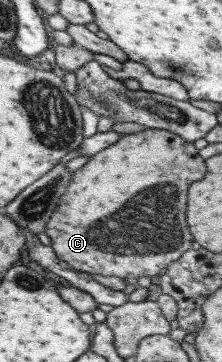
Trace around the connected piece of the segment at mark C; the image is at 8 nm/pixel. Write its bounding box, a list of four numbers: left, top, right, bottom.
[44,128,205,279]

